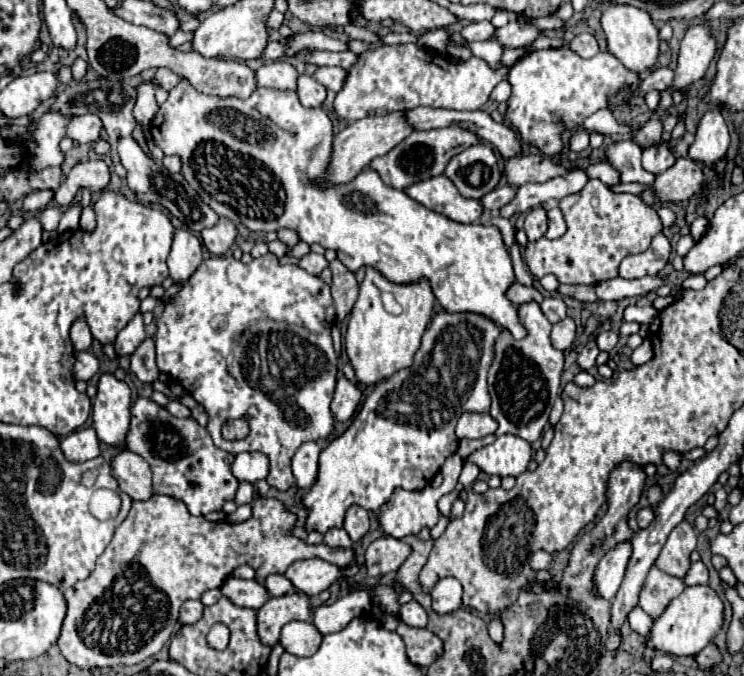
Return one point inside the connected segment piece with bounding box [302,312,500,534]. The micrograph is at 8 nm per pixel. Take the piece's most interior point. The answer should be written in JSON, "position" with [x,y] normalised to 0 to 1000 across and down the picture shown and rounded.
{"position":[543,638]}

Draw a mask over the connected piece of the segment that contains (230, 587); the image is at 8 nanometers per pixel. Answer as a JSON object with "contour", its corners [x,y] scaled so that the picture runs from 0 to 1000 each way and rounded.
{"contour":[[[306,855],[298,864],[298,879],[312,888],[320,899],[339,899],[347,902],[360,888],[360,873],[344,858],[325,858],[325,855]]]}

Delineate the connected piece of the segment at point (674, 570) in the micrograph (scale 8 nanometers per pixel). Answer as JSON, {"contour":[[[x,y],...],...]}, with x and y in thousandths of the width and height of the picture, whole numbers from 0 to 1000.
{"contour":[[[914,772],[898,793],[882,837],[903,852],[917,855],[927,840],[927,817],[935,811],[935,790],[927,772]]]}

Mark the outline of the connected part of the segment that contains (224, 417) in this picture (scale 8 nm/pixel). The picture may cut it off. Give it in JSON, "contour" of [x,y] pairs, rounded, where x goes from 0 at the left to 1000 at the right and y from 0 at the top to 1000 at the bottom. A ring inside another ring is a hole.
{"contour":[[[366,373],[339,385],[336,391],[325,391],[309,376],[285,379],[266,393],[266,399],[234,441],[223,444],[220,462],[212,470],[210,536],[215,550],[239,562],[247,577],[277,604],[277,612],[282,618],[277,633],[288,657],[309,672],[320,672],[328,666],[347,666],[358,672],[363,678],[363,701],[358,710],[366,722],[382,728],[395,719],[390,680],[403,657],[438,648],[449,633],[449,618],[444,609],[454,553],[454,530],[444,500],[449,470],[452,459],[444,438],[444,423],[430,408],[414,405],[398,391],[376,391]],[[333,479],[344,479],[344,503],[339,503],[339,509],[344,509],[344,527],[349,527],[355,538],[349,538],[349,550],[339,556],[339,574],[323,574],[323,568],[312,562],[312,547],[306,547],[306,515],[317,509],[317,497],[323,497],[323,491],[328,491]],[[320,618],[333,621],[333,648],[320,654],[301,651],[296,642],[298,627]]]}

